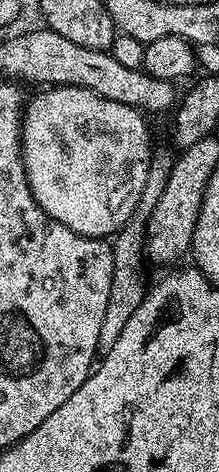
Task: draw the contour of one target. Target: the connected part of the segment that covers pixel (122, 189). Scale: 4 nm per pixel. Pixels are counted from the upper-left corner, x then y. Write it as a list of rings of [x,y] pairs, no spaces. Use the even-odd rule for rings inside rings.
[[[49,85],[38,91],[41,92],[30,103],[28,100],[24,104],[21,117],[21,156],[25,162],[25,172],[35,201],[49,214],[50,219],[67,225],[75,233],[86,235],[89,239],[105,239],[116,236],[117,232],[130,219],[134,218],[136,211],[133,210],[138,210],[141,207],[141,194],[149,180],[149,161],[153,158],[155,151],[154,148],[149,148],[149,127],[145,124],[146,116],[133,107],[123,105],[119,101],[111,101],[86,87],[54,87]]]

